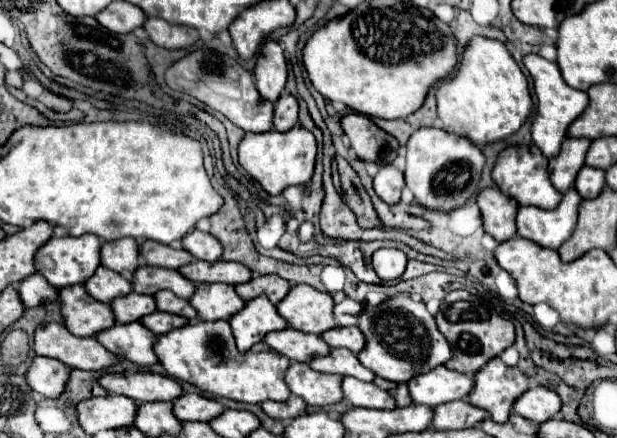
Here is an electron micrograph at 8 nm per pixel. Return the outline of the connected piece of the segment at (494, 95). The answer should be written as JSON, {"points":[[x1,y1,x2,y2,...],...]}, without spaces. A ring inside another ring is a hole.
{"points":[[474,36,464,50,458,72,440,82,436,90,438,118,448,132,468,138,476,146,486,146,512,136,532,114,534,102,528,80,498,40]]}

